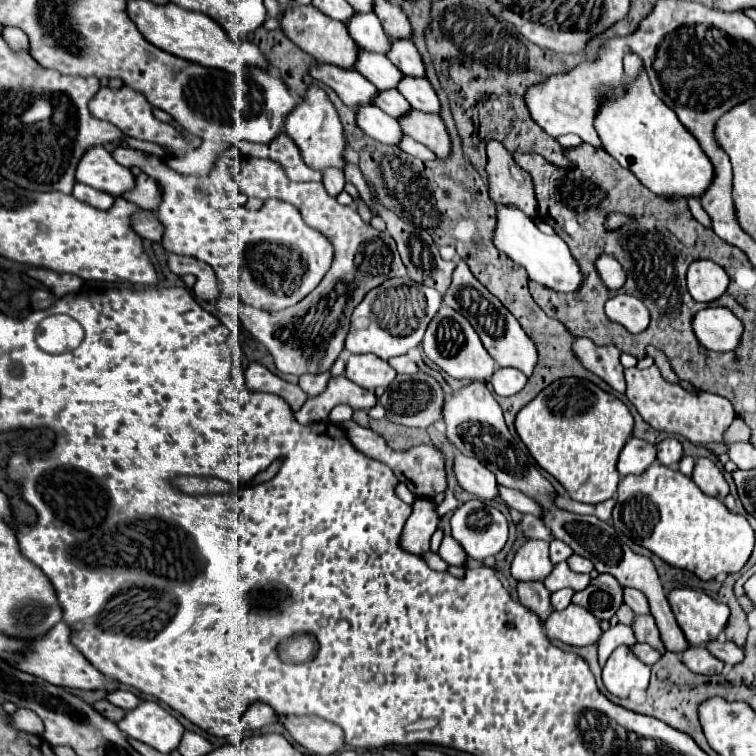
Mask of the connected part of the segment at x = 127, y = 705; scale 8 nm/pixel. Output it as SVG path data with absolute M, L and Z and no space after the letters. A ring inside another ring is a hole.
M113 690L113 692L107 694L107 700L109 700L111 704L123 708L123 710L133 710L133 708L141 702L139 696L135 696L135 694L129 692L129 690Z

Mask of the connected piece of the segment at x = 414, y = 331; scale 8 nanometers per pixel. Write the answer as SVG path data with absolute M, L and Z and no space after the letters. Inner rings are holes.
M391 278L381 286L373 288L351 316L351 330L345 340L345 348L353 354L373 352L383 360L391 356L407 354L411 348L421 344L427 324L441 306L441 294L435 288L417 284L405 278Z

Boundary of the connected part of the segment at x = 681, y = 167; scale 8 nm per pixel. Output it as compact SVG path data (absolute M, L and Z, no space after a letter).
M645 72L635 82L625 78L625 96L609 98L601 104L595 118L595 128L605 150L653 194L673 202L677 198L701 198L715 178L715 168L709 156L699 146L697 138L681 124L677 114L655 96Z

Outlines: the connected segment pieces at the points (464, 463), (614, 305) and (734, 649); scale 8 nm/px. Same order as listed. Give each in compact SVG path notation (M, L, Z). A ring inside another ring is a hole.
M455 452L453 472L463 490L475 494L481 500L491 500L497 496L497 480L477 458L467 458L461 452Z
M619 294L605 304L605 313L610 320L624 326L629 332L638 334L649 326L649 310L635 296Z
M711 640L711 642L707 642L705 648L707 648L715 658L723 660L723 662L729 664L729 666L735 666L737 662L743 660L743 648L739 648L737 644L729 642L729 640L725 640L725 642L721 642L721 640Z

